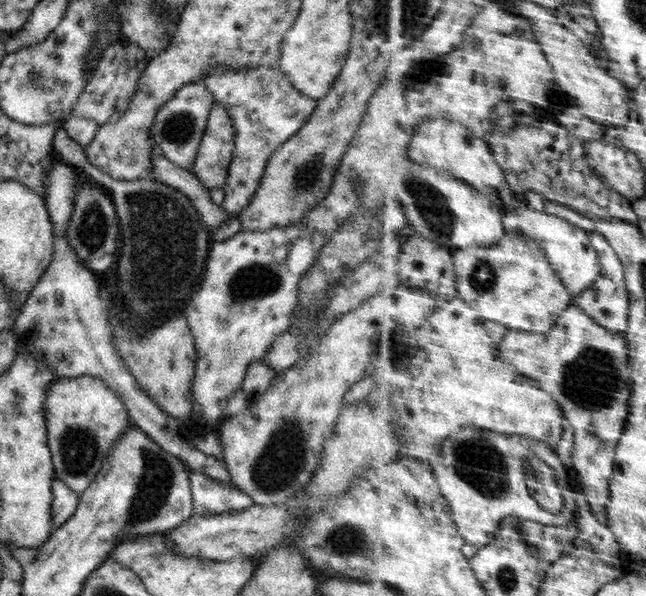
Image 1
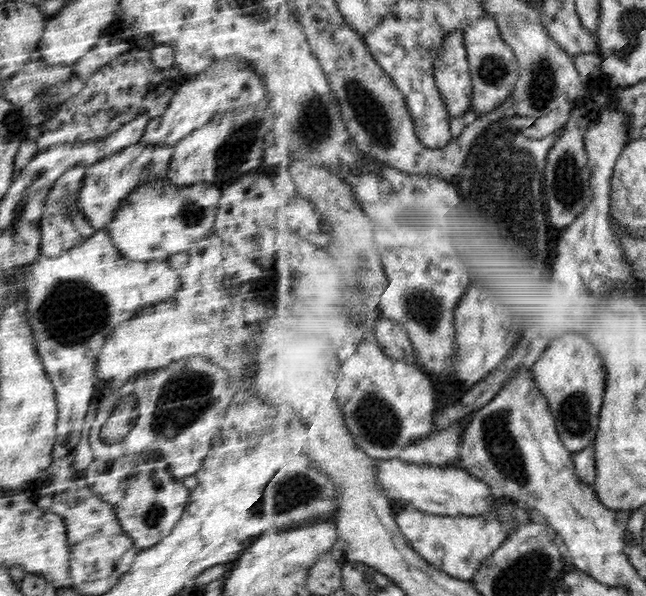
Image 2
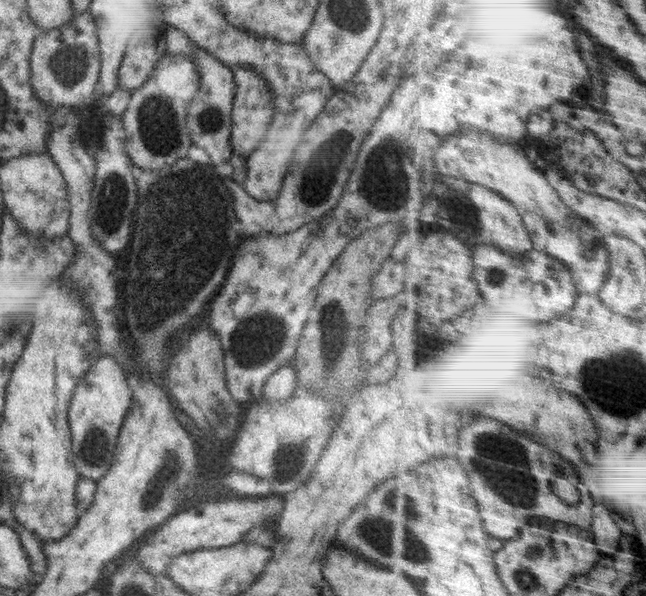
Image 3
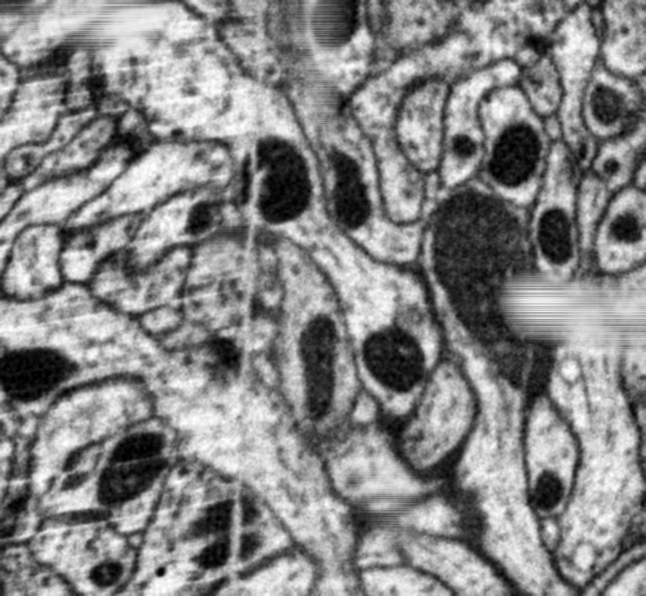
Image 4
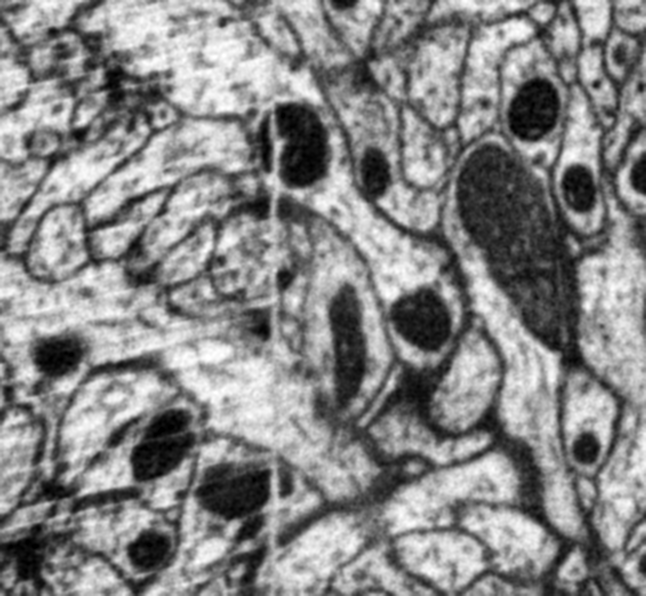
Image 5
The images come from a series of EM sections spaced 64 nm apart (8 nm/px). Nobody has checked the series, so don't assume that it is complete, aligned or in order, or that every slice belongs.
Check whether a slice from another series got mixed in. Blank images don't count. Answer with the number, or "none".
none

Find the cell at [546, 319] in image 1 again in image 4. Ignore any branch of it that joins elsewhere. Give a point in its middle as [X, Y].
[129, 291]

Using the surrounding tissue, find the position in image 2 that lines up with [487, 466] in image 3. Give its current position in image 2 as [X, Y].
[197, 405]

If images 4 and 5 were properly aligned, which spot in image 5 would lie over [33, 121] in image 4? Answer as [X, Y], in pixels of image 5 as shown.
[51, 102]

